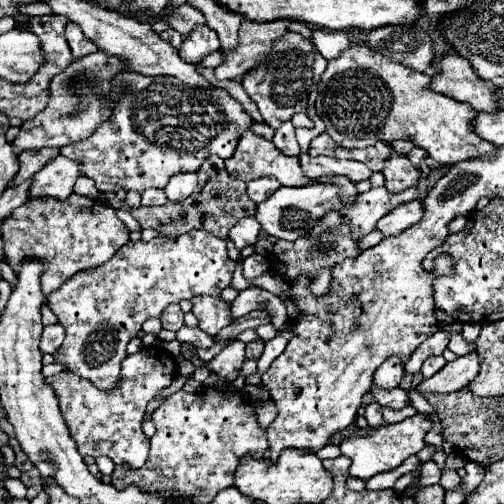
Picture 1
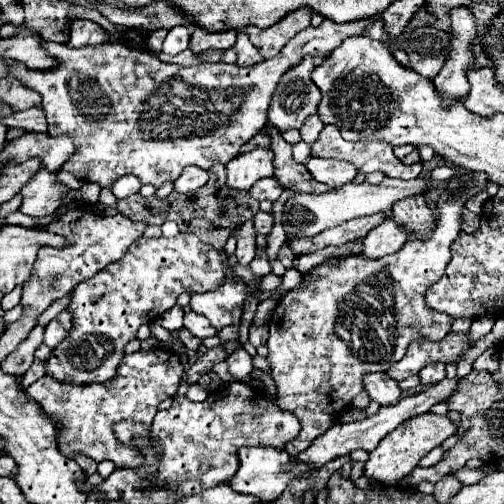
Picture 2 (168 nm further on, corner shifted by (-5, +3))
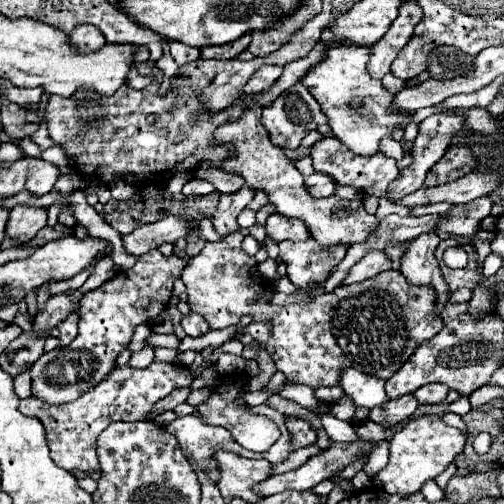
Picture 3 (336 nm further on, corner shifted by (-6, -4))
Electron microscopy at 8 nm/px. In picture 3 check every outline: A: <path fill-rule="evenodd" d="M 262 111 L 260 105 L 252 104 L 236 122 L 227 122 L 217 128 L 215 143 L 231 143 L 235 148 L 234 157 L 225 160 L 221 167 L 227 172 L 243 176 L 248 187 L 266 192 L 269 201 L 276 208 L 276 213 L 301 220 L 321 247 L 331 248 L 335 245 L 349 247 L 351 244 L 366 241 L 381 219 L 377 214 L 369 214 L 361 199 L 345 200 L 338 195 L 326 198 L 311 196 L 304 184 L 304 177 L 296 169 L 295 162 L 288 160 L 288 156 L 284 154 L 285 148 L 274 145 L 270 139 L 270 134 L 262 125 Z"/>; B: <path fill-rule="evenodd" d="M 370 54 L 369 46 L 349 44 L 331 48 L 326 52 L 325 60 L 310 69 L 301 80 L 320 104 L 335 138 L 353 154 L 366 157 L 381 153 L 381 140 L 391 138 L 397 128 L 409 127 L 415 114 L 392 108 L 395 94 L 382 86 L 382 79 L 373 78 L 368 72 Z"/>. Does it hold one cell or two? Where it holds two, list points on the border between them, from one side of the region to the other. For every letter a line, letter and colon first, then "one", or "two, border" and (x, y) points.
A: one
B: one

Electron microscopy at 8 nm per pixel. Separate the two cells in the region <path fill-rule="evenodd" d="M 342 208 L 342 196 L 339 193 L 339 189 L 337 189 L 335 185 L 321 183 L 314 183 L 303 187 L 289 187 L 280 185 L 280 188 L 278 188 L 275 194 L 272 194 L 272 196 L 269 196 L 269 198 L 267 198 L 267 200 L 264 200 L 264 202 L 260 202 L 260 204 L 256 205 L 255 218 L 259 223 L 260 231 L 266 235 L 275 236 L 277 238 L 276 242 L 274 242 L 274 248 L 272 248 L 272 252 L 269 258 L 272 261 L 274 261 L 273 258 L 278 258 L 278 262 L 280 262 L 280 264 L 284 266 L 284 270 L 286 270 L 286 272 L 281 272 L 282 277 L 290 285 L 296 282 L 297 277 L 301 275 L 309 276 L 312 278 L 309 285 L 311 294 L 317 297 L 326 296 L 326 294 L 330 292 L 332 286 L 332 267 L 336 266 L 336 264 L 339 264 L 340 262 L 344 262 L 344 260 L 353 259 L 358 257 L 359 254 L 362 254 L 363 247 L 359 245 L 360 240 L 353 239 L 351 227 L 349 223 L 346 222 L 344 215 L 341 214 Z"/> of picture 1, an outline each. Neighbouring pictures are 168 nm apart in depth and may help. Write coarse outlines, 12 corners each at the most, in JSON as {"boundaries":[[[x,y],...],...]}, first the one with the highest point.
{"boundaries":[[[335,185],[281,186],[256,205],[260,231],[295,241],[330,211]],[[330,211],[295,241],[277,239],[278,258],[291,285],[312,278],[326,296],[332,267],[362,254],[341,211]]]}

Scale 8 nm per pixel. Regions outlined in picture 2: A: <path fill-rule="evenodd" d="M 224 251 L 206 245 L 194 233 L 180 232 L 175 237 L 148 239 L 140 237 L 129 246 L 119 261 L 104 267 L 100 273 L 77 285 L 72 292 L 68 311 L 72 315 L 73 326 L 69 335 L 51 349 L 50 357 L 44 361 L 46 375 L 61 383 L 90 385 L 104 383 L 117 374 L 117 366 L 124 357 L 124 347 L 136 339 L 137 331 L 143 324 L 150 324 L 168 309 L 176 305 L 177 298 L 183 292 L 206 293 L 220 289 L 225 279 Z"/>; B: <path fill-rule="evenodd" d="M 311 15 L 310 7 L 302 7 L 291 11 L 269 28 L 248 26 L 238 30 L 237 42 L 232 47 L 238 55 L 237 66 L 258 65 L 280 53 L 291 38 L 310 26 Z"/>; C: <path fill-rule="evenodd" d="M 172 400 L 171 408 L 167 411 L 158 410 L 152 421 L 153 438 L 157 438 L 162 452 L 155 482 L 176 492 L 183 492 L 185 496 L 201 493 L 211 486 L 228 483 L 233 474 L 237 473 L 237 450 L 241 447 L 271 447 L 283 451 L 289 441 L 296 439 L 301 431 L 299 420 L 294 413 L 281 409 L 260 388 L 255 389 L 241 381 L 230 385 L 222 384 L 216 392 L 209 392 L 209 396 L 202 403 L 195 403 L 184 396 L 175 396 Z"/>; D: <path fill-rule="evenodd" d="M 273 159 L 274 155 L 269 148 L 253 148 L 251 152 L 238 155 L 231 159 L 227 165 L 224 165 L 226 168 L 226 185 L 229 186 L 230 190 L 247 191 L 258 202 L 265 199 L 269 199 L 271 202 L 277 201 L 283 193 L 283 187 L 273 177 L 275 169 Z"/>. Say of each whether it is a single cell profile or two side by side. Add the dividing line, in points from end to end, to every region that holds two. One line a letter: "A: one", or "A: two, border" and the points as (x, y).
A: one
B: two, border (243, 29), (251, 44), (264, 59)
C: one
D: two, border (272, 176), (261, 178), (248, 191)

